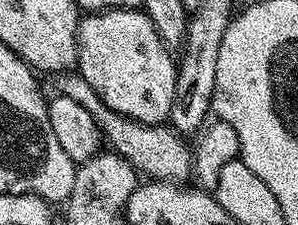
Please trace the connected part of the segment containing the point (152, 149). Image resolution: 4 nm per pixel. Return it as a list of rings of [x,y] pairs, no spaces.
[[[77,71],[55,73],[52,81],[54,81],[53,92],[57,96],[73,99],[74,102],[80,103],[80,107],[85,107],[88,115],[92,115],[92,119],[96,119],[105,144],[113,152],[120,154],[129,165],[134,166],[139,174],[147,173],[145,175],[147,178],[171,183],[186,183],[191,180],[194,172],[194,154],[191,142],[169,124],[145,125],[136,119],[120,115],[120,111],[112,111],[112,107],[108,107],[102,102],[100,95],[96,95],[96,91],[92,91],[92,87],[88,87],[88,83]]]

